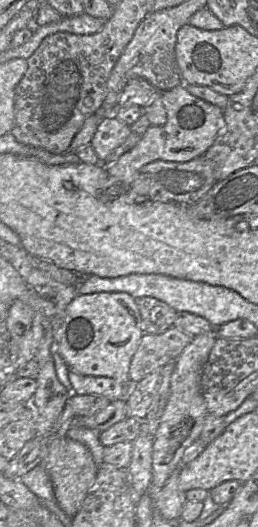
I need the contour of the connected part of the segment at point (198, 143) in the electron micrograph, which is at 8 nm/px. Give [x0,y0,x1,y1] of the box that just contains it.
[104,83,225,196]

